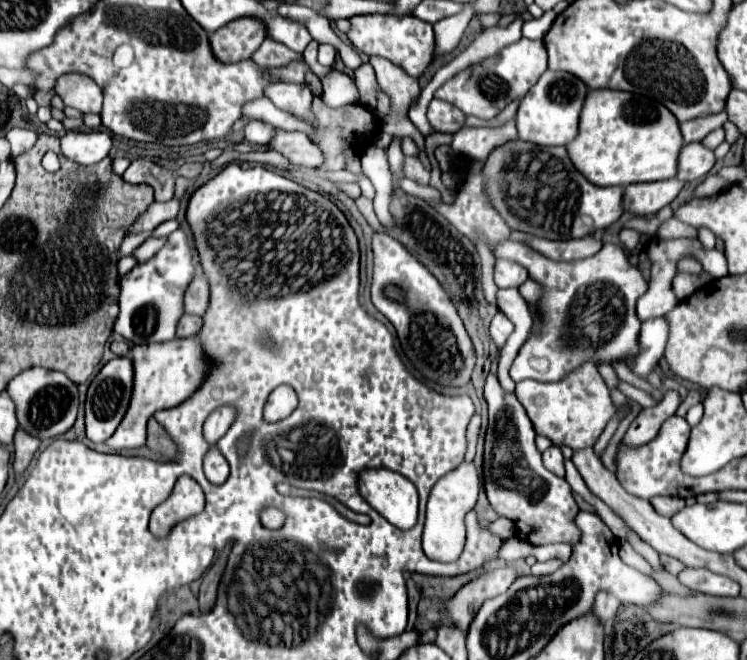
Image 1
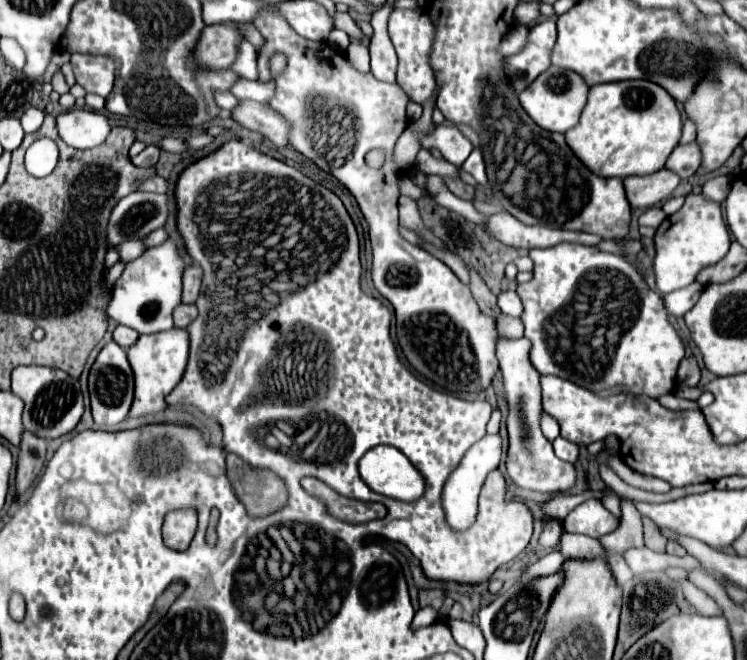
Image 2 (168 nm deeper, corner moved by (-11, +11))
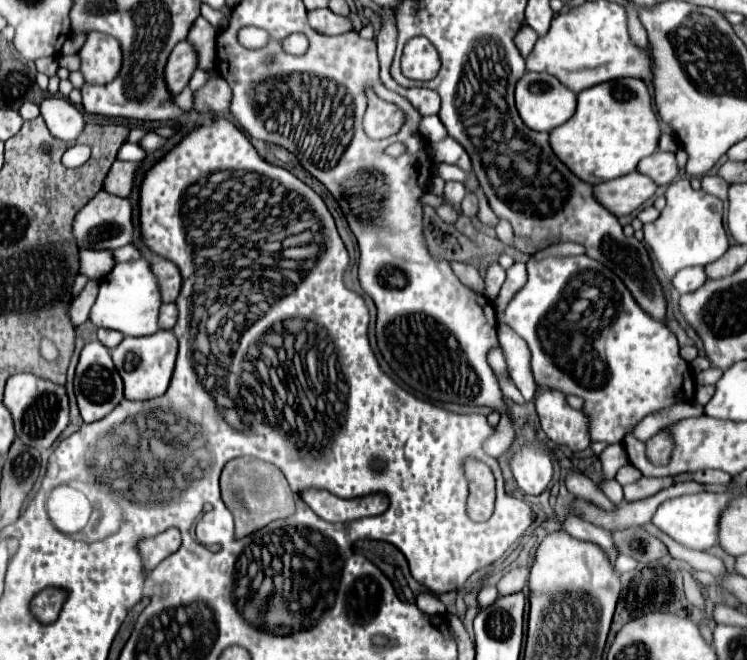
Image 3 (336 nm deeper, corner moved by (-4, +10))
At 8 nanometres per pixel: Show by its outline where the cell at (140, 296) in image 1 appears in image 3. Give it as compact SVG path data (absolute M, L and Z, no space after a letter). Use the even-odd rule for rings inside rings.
M147 259L125 261L125 263L117 263L113 271L101 279L99 297L91 309L91 321L97 327L115 329L133 337L153 335L159 331L157 325L159 307L161 307L159 281L151 271L149 261Z

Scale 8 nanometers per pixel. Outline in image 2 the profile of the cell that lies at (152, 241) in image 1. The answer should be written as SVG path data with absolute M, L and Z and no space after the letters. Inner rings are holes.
M126 240L124 244L112 246L110 250L116 250L118 256L120 256L120 262L126 264L126 262L138 258L144 252L144 244L142 244L142 240Z

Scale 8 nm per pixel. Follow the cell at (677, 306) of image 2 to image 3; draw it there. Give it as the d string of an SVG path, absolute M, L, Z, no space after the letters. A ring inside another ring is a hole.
M687 267L687 269L681 269L681 271L673 277L671 283L673 283L675 291L677 291L679 295L683 295L683 293L693 293L693 291L697 291L705 281L707 281L707 277L705 277L705 273L703 273L701 267Z

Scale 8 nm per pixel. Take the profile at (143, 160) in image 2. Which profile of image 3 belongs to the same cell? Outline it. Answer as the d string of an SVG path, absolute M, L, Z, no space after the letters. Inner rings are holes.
M114 161L109 175L105 178L103 190L119 197L129 197L133 191L135 173L139 166L139 162Z

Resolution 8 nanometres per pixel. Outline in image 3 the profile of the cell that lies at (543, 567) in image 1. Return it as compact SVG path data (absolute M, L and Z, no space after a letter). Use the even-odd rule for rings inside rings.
M531 565L507 571L501 577L501 581L497 583L499 595L511 595L511 593L517 593L517 591L523 591L525 585L527 585L527 579L529 579L529 569L531 569Z

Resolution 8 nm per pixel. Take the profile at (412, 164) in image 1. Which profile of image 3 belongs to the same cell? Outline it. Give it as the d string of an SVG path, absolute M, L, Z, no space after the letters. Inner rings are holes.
M471 191L465 193L465 197L461 201L461 209L463 209L463 215L467 215L467 217L477 215L477 197Z

